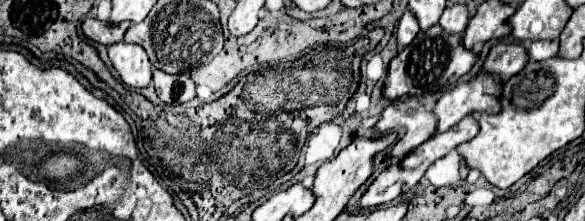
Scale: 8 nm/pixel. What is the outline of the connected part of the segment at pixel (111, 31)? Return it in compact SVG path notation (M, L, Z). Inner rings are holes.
M85 18L85 22L83 22L85 36L89 40L101 42L105 46L111 46L115 42L121 42L127 28L129 28L127 22L123 22L123 24L111 24L111 22L101 22L97 18Z

